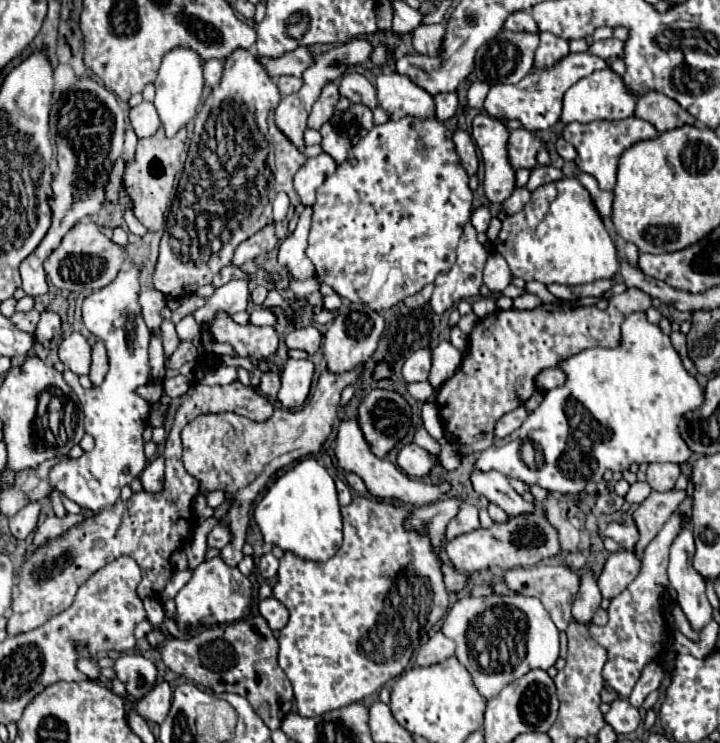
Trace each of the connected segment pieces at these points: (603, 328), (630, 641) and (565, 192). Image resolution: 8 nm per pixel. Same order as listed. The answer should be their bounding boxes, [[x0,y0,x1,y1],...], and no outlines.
[[437,289,651,455],[589,515,683,699],[493,177,619,285]]

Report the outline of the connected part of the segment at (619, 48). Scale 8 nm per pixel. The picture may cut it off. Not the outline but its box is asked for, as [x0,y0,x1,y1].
[587,37,623,59]

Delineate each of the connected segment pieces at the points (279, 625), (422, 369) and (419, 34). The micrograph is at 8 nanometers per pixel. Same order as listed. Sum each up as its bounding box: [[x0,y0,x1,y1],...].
[[259,597,289,631],[401,349,431,383],[413,25,445,55]]

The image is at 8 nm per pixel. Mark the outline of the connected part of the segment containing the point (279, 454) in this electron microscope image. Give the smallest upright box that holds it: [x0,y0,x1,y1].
[183,367,361,565]

